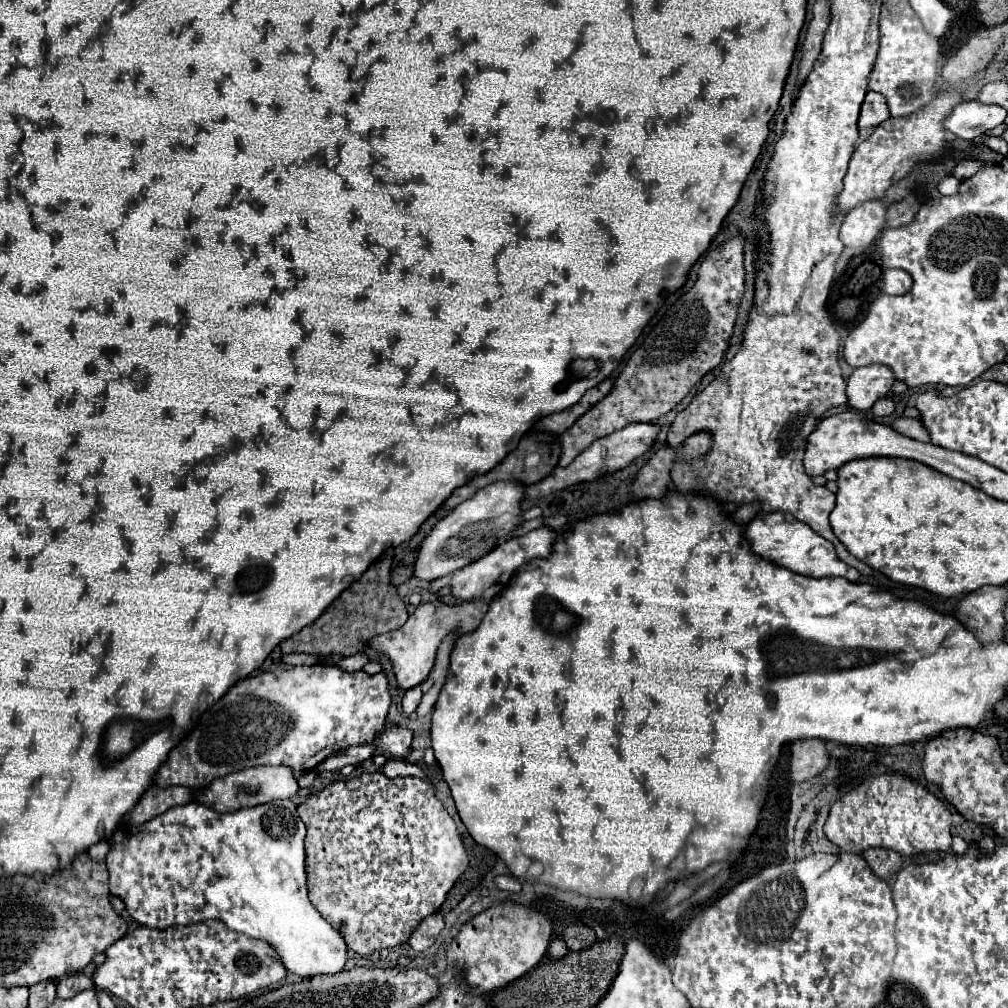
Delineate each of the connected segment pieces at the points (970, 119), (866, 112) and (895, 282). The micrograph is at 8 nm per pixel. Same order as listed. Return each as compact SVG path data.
M965 101L953 109L945 119L945 127L957 137L971 141L977 135L983 135L989 129L1001 125L1007 117L1007 111L999 105L983 105L979 101Z
M867 91L867 97L861 105L861 117L859 117L859 127L877 127L885 119L889 119L889 109L885 103L885 97L875 91Z
M887 269L884 274L883 292L887 295L905 295L913 285L913 279L903 269Z

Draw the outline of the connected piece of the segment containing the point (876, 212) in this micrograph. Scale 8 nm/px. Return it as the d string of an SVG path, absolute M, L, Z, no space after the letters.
M879 199L853 207L841 225L841 241L847 247L867 247L879 235L885 223L885 213L887 207Z

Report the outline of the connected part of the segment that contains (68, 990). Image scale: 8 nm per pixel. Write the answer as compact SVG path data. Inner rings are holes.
M77 973L77 975L69 975L69 977L63 977L59 979L59 985L57 985L57 997L61 999L69 999L85 989L93 989L93 981L89 977L85 977L83 973Z

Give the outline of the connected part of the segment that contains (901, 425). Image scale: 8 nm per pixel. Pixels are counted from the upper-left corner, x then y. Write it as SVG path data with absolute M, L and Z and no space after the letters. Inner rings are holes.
M901 417L901 419L897 419L895 423L893 423L893 427L899 431L899 433L903 433L903 435L907 435L907 437L913 437L913 439L917 439L917 441L929 441L929 433L927 433L927 429L923 427L923 423L919 421L919 419L907 419L907 417Z

